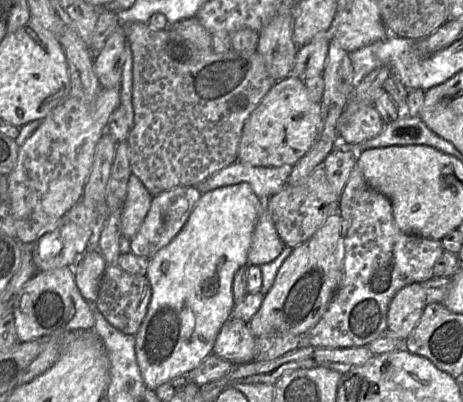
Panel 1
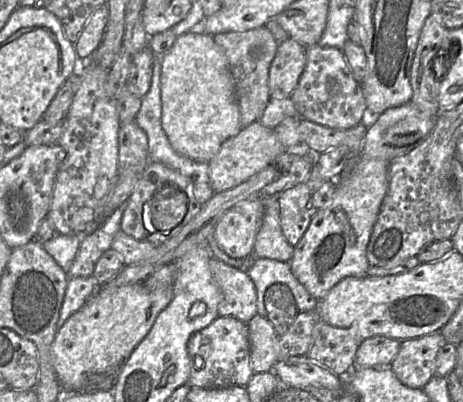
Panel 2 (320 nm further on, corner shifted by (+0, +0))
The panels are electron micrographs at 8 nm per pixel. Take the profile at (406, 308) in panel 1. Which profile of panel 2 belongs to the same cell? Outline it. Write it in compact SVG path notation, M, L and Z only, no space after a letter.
M373 336L362 341L356 351L355 368L390 367L401 341L386 336Z

